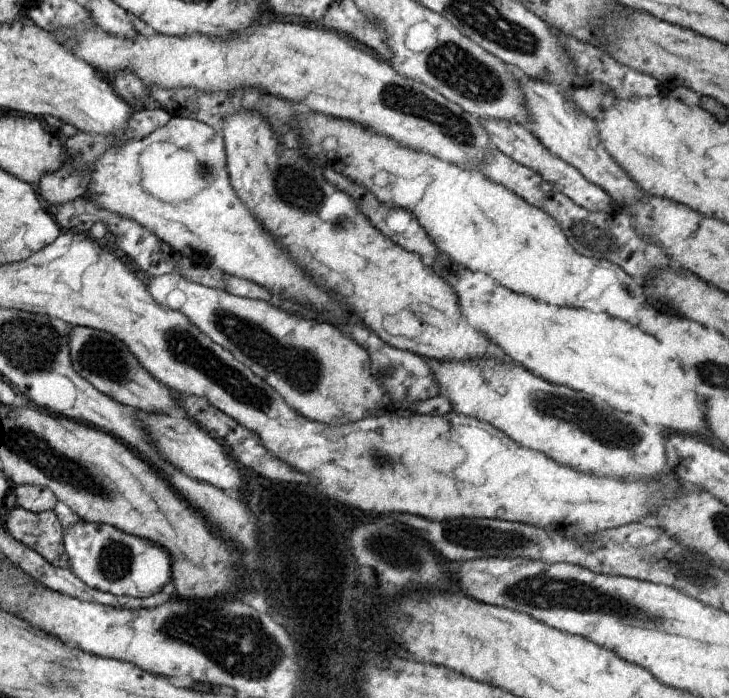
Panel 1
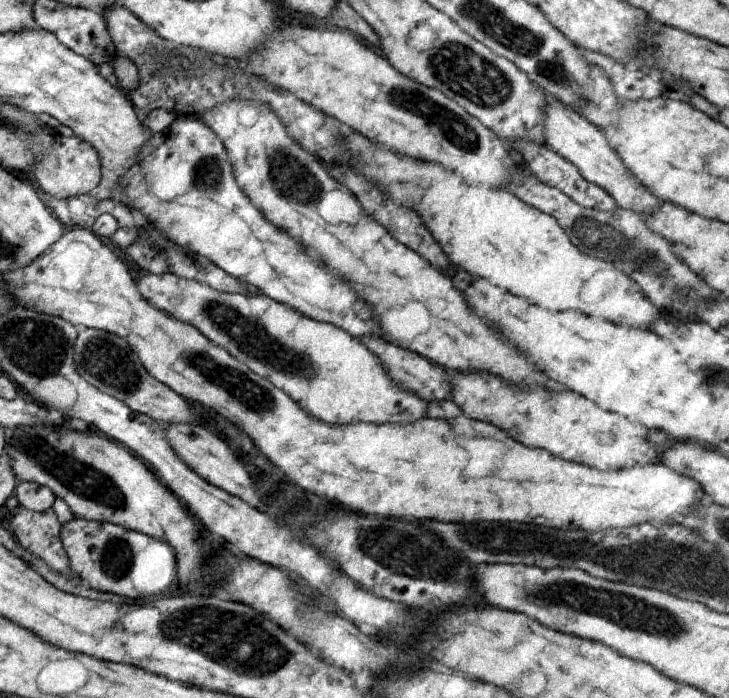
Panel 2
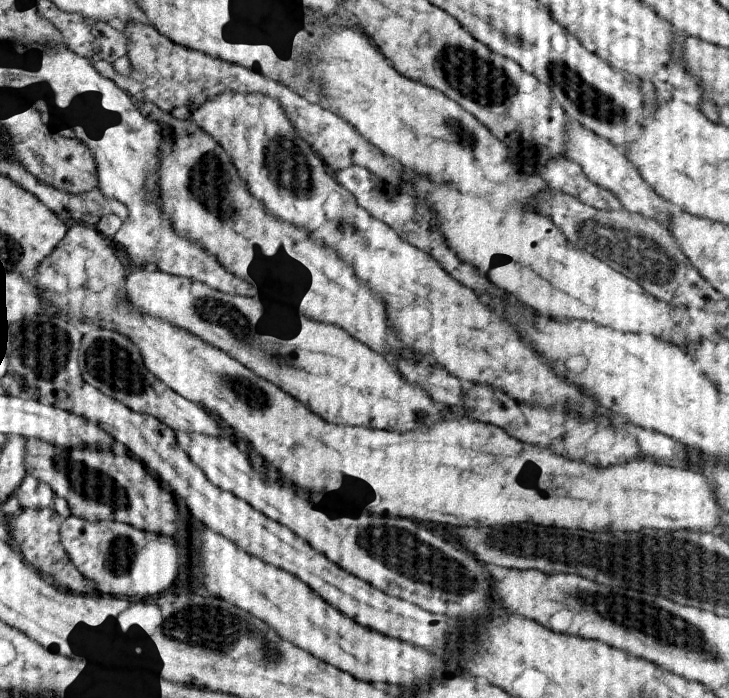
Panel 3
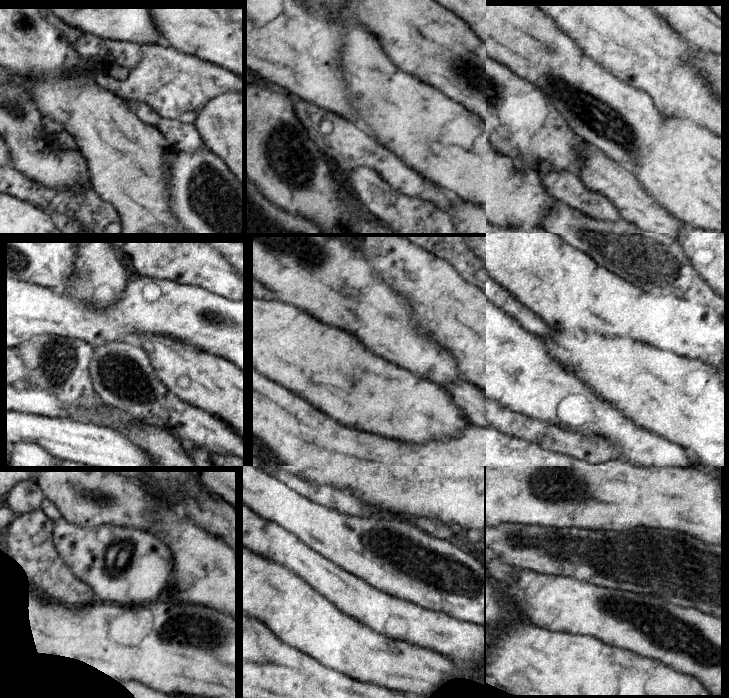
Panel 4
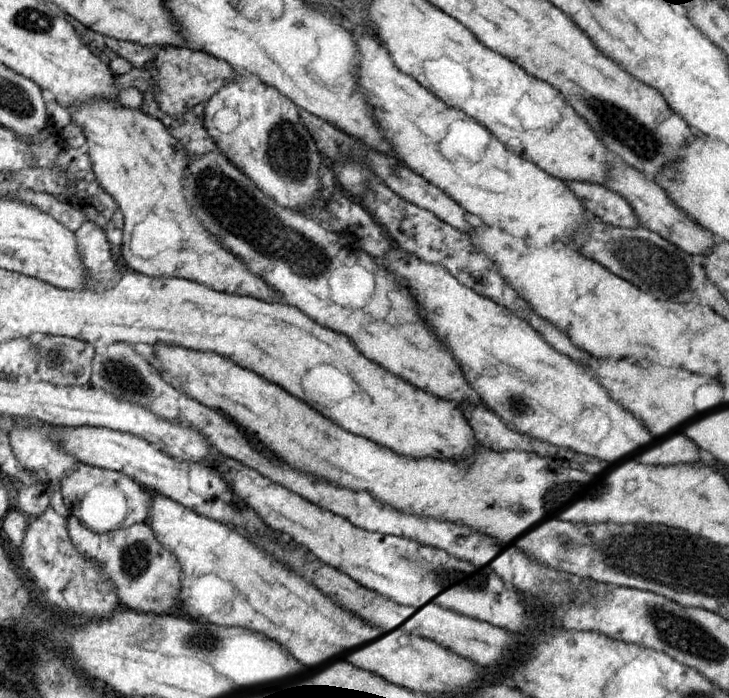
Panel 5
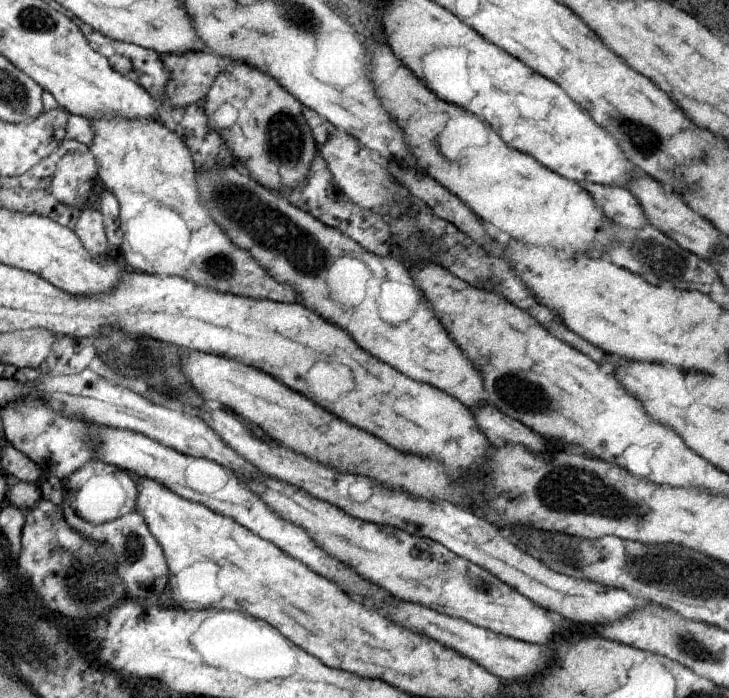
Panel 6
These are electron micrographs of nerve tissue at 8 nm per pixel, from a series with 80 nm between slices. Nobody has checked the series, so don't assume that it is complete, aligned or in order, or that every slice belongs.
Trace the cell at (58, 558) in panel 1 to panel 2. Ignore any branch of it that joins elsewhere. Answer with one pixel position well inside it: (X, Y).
(39, 533)

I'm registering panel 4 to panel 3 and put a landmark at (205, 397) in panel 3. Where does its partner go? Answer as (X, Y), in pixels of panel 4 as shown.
(212, 406)

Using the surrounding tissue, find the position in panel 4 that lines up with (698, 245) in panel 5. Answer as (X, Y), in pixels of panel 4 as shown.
(688, 236)

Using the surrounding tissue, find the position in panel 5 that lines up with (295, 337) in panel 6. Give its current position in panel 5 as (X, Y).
(297, 341)

